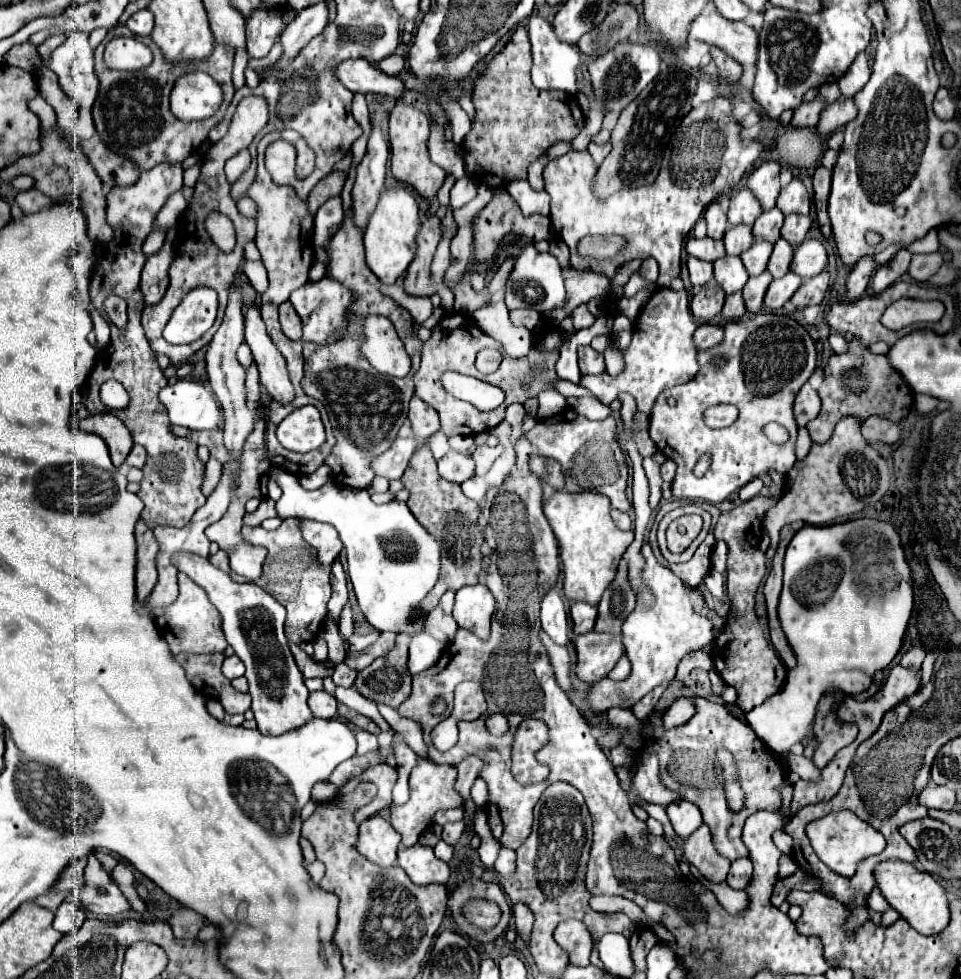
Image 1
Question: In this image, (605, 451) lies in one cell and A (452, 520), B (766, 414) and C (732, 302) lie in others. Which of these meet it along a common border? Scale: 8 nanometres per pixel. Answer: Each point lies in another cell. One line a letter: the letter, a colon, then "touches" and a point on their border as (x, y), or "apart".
A: apart
B: apart
C: apart

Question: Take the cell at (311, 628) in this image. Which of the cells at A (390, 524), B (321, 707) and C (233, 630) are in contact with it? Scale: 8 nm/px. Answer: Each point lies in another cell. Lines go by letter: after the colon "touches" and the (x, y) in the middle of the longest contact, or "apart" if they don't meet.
A: touches (291, 517)
B: apart
C: touches (278, 603)

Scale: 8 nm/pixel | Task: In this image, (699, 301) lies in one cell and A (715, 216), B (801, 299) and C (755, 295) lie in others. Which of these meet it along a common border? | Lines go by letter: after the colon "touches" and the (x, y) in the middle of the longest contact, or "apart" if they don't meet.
A: apart
B: apart
C: apart

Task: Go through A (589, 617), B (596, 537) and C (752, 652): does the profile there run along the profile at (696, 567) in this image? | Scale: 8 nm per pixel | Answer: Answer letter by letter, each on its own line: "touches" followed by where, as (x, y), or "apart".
A: apart
B: apart
C: touches (713, 534)

